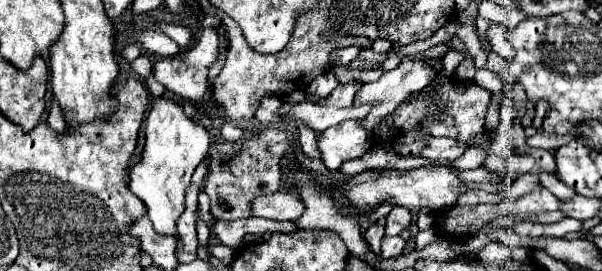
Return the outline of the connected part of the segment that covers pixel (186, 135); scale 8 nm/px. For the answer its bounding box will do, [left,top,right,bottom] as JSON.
[130,98,210,236]

